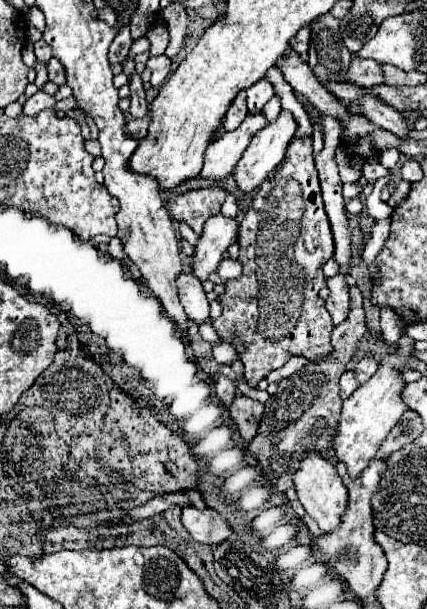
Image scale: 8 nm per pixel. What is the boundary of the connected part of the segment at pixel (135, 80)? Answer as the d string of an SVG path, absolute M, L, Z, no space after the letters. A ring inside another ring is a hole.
M123 61L123 73L129 77L129 89L131 89L131 109L129 113L133 117L143 117L149 113L147 101L145 101L145 89L141 83L141 75L135 71L133 61Z

